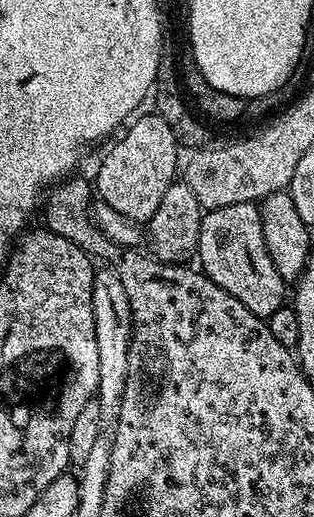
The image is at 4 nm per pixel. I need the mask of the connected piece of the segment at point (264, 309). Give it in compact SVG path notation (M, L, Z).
M258 203L227 204L223 208L204 211L195 254L198 259L201 257L199 266L203 273L219 284L219 288L235 296L247 312L255 312L255 316L267 320L275 308L286 305L287 283L276 271L264 244Z

